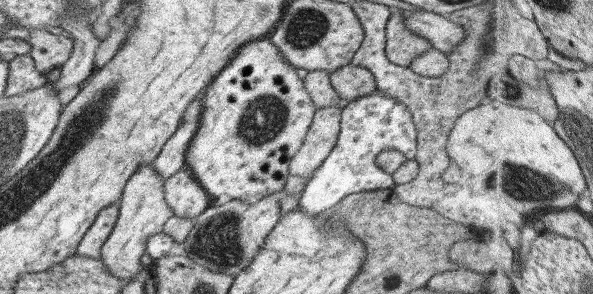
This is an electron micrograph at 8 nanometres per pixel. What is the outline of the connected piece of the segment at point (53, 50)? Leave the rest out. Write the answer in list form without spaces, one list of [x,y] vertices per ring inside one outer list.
[[[42,29],[30,32],[31,52],[35,69],[44,74],[54,67],[62,66],[73,52],[73,41],[65,36],[57,36]]]

